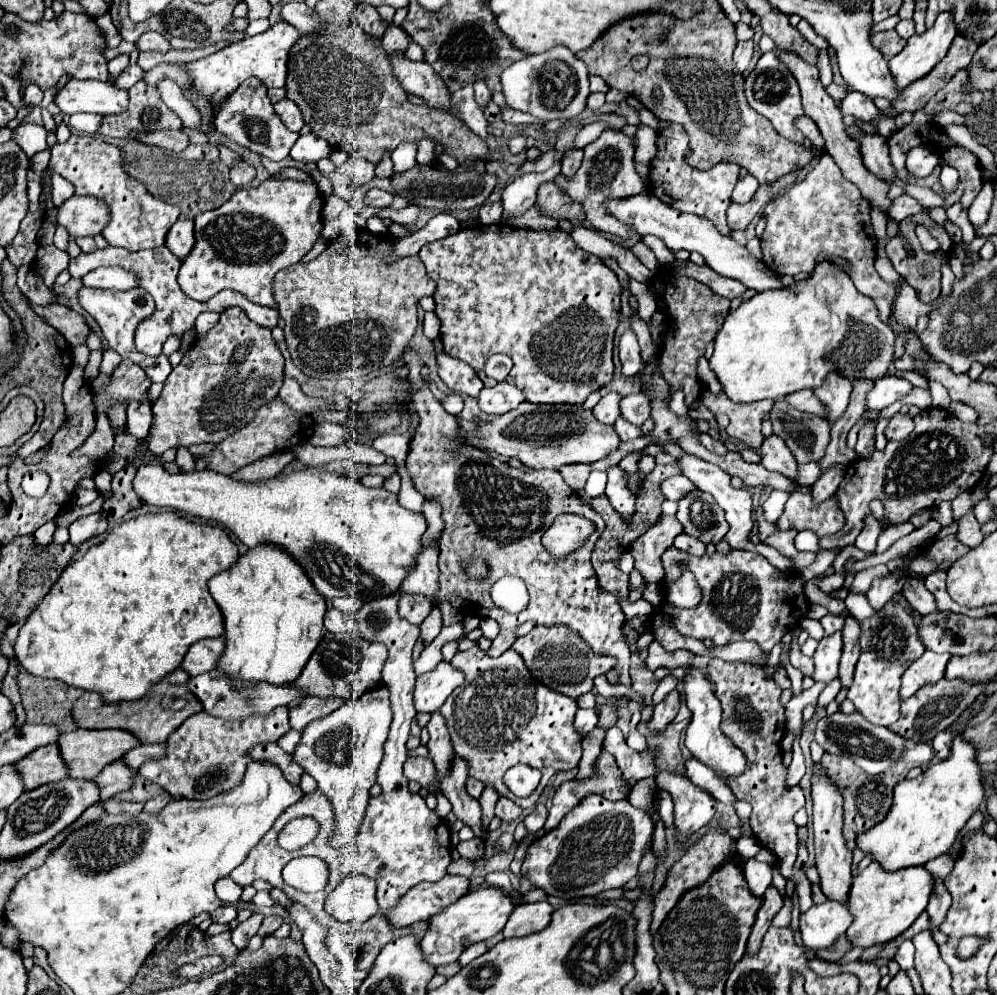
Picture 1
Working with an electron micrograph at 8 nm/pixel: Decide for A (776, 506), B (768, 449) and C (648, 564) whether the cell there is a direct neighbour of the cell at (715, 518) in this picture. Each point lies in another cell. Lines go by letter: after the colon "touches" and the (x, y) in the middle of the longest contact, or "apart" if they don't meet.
A: apart
B: apart
C: touches (680, 523)

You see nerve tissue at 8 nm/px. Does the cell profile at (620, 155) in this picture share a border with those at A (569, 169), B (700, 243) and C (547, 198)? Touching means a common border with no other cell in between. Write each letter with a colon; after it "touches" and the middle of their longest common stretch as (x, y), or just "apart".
A: touches (576, 172)
B: touches (617, 217)
C: touches (571, 198)

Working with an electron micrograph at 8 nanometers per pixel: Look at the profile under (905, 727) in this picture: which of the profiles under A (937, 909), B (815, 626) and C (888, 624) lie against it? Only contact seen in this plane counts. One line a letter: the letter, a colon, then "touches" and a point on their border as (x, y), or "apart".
A: apart
B: apart
C: touches (899, 714)

